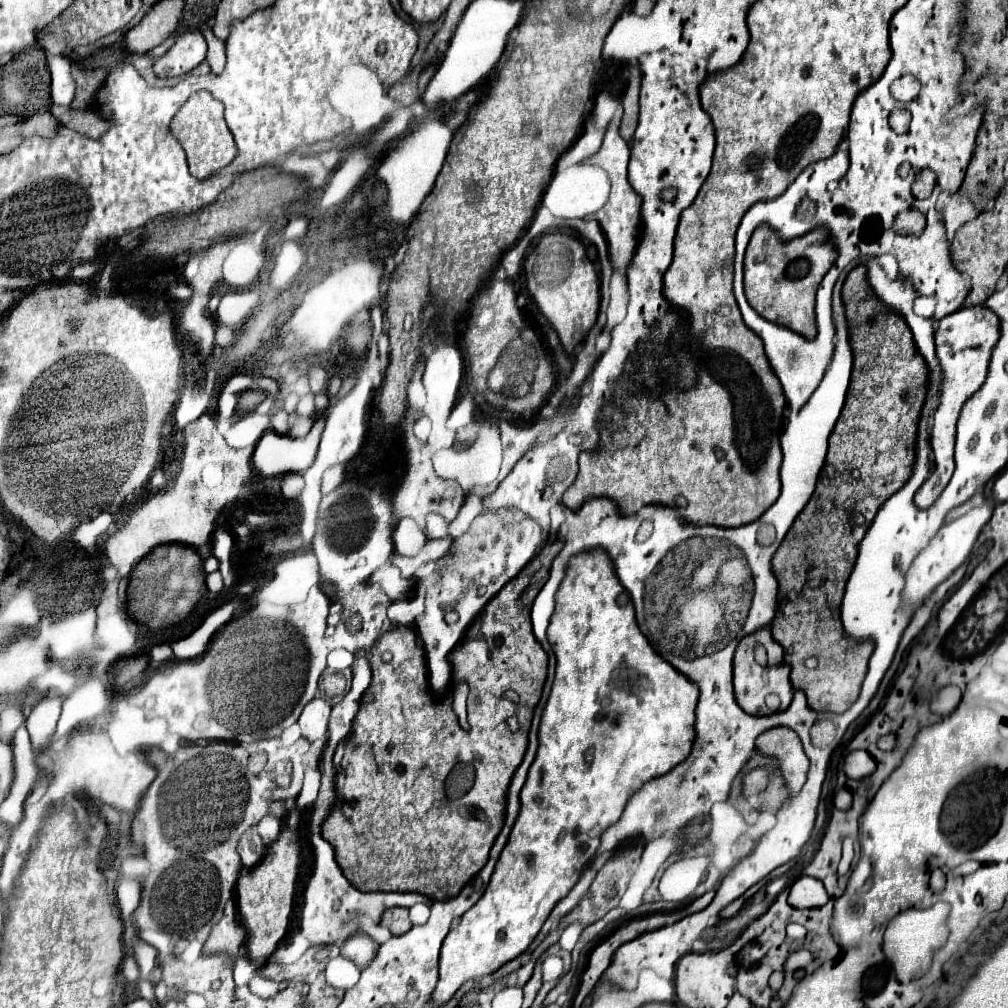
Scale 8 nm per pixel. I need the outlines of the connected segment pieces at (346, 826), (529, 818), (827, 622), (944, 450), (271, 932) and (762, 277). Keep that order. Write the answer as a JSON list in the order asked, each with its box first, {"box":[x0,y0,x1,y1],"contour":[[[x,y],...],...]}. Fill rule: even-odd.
[{"box":[321,539,563,901],"contour":[[[559,539],[549,541],[547,545],[543,545],[539,555],[535,555],[523,567],[523,571],[497,593],[497,597],[483,609],[483,613],[477,615],[477,619],[469,625],[463,643],[457,645],[455,651],[449,655],[449,661],[451,661],[451,667],[453,667],[453,681],[469,685],[469,723],[471,723],[471,729],[467,733],[463,733],[461,727],[453,727],[453,733],[447,733],[449,727],[439,727],[439,717],[423,717],[423,697],[413,695],[413,687],[411,687],[413,685],[411,683],[413,681],[411,631],[413,629],[405,627],[405,625],[399,625],[399,627],[393,627],[391,631],[387,631],[385,635],[381,635],[381,639],[377,639],[377,643],[371,651],[371,657],[369,657],[371,673],[373,673],[371,693],[375,695],[375,701],[369,703],[369,705],[359,707],[359,711],[353,719],[353,725],[351,725],[351,735],[345,741],[341,741],[335,749],[333,767],[335,767],[335,773],[337,773],[337,781],[341,779],[341,799],[335,801],[327,821],[321,825],[323,837],[335,847],[335,853],[339,855],[339,865],[341,865],[345,877],[349,879],[349,883],[353,883],[353,887],[359,887],[359,891],[413,891],[413,893],[427,895],[429,899],[435,899],[435,901],[445,901],[449,897],[455,897],[463,889],[463,885],[473,875],[477,875],[481,871],[481,867],[487,863],[489,845],[493,845],[495,837],[499,835],[499,831],[503,827],[505,805],[507,805],[507,789],[511,785],[513,773],[517,771],[517,767],[523,761],[523,755],[525,755],[525,749],[527,749],[527,733],[529,733],[531,719],[533,719],[533,709],[541,699],[541,689],[543,689],[543,683],[545,683],[545,677],[547,677],[547,653],[541,649],[541,645],[537,643],[537,639],[531,631],[529,611],[531,611],[533,599],[539,595],[541,587],[545,585],[545,579],[549,577],[549,567],[551,567],[553,559],[557,557],[557,553],[561,551],[561,547],[563,547],[563,541],[559,541]],[[509,689],[519,693],[517,701],[509,701],[509,699],[503,697],[503,693],[509,691]],[[511,717],[517,719],[517,729],[515,731],[507,723]]]},{"box":[429,551,699,1007],"contour":[[[603,551],[575,555],[555,599],[557,607],[547,629],[547,639],[557,657],[557,671],[541,715],[537,757],[521,791],[519,817],[485,893],[443,941],[439,983],[429,1001],[435,1007],[447,1005],[463,983],[495,973],[531,945],[549,911],[571,891],[585,865],[595,857],[601,833],[621,817],[627,799],[643,783],[679,765],[689,755],[695,739],[693,725],[699,689],[661,659],[645,635],[641,635],[631,597],[613,573],[609,557]],[[589,747],[593,749],[591,757],[587,755]]]},{"box":[771,267,927,713],"contour":[[[855,267],[845,283],[843,283],[843,291],[841,291],[841,297],[843,297],[843,303],[845,303],[845,315],[847,315],[847,323],[849,323],[849,343],[851,343],[851,351],[853,351],[853,373],[851,373],[851,385],[849,385],[849,391],[847,391],[847,401],[845,401],[845,407],[841,411],[841,417],[829,437],[829,453],[827,453],[827,459],[825,459],[825,465],[821,469],[821,475],[819,475],[819,481],[817,481],[817,487],[815,487],[815,493],[813,497],[809,499],[809,503],[805,505],[805,509],[797,515],[795,523],[791,525],[789,533],[785,535],[781,547],[777,549],[777,553],[773,555],[773,573],[779,581],[779,607],[777,607],[777,613],[775,613],[775,619],[771,621],[771,635],[773,639],[783,647],[785,651],[785,657],[783,657],[783,663],[787,663],[793,671],[793,679],[791,679],[791,685],[793,689],[801,689],[805,691],[807,695],[807,701],[809,701],[809,707],[815,709],[815,711],[831,711],[831,713],[843,713],[847,711],[853,701],[859,697],[859,691],[861,691],[861,683],[867,675],[867,661],[871,657],[871,651],[873,651],[873,645],[871,643],[853,643],[851,639],[845,639],[843,643],[843,627],[841,627],[841,619],[839,619],[839,605],[841,605],[841,599],[843,599],[843,591],[845,591],[845,583],[849,579],[849,573],[855,565],[855,557],[857,557],[857,545],[859,545],[859,539],[863,535],[865,529],[853,529],[851,523],[849,523],[849,517],[853,513],[863,513],[867,523],[863,527],[869,527],[877,509],[895,493],[899,491],[905,481],[909,479],[911,475],[911,467],[913,467],[913,461],[915,461],[915,431],[917,431],[917,419],[919,419],[919,411],[923,407],[923,401],[925,401],[925,381],[927,381],[927,365],[923,361],[923,357],[917,353],[915,349],[915,343],[913,343],[913,335],[909,331],[909,327],[905,325],[905,321],[895,315],[893,311],[889,311],[877,297],[875,293],[871,291],[869,283],[867,283],[867,277],[865,277],[865,267]]]},{"box":[915,305,999,509],"contour":[[[983,305],[959,309],[937,323],[935,329],[935,345],[937,345],[937,359],[941,365],[941,391],[939,391],[939,407],[935,411],[933,431],[931,431],[931,449],[935,457],[935,471],[929,479],[921,485],[915,495],[915,503],[919,509],[927,509],[945,489],[949,483],[955,463],[953,463],[953,445],[955,445],[955,423],[963,403],[981,387],[987,375],[987,365],[991,357],[991,349],[999,339],[999,323],[997,315]]]},{"box":[237,823,301,963],"contour":[[[283,823],[279,837],[267,847],[267,855],[263,857],[263,861],[253,869],[249,869],[245,875],[241,875],[237,881],[239,915],[247,931],[243,949],[247,959],[255,963],[265,963],[275,953],[279,941],[287,931],[293,897],[295,897],[299,859],[301,859],[301,849],[297,843],[297,831],[291,825]]]},{"box":[745,227,837,339],"contour":[[[759,227],[745,253],[745,295],[749,305],[767,321],[783,325],[805,339],[813,339],[815,329],[815,291],[837,259],[833,241],[825,229],[811,231],[793,241],[779,241],[769,227]]]}]

